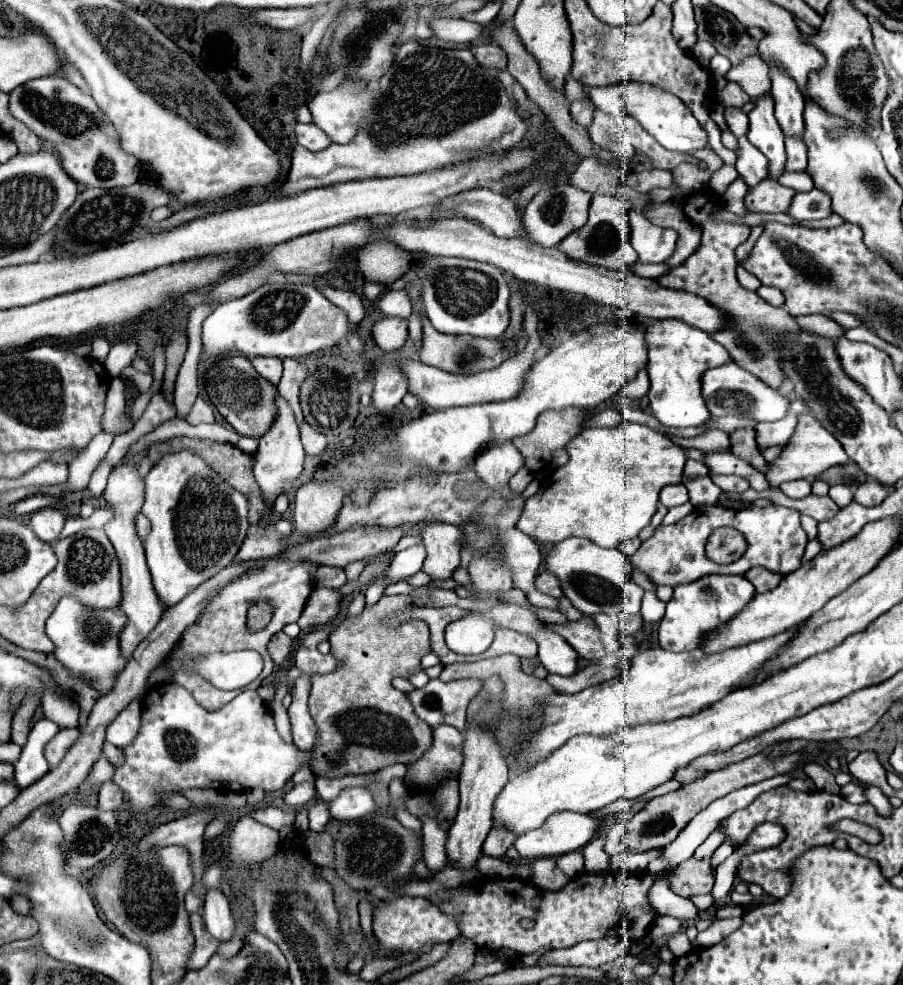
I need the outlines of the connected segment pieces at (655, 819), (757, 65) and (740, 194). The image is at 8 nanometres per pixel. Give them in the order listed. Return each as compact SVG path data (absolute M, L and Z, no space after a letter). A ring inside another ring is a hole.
M766 753L754 755L746 761L734 763L722 771L714 771L708 773L704 779L694 781L692 785L680 787L674 793L666 793L662 797L656 797L652 801L648 801L636 815L632 815L626 823L614 825L608 833L610 833L610 857L620 855L620 853L644 853L648 849L654 847L662 847L670 841L674 841L678 837L678 833L690 823L690 819L700 813L702 809L706 809L714 799L746 787L746 785L754 785L760 783L764 779L770 779L774 775L782 775L782 773L792 773L802 765L802 753L790 753L790 755L782 755L782 757L770 757Z
M746 57L742 65L734 65L724 79L730 83L738 83L750 97L760 97L770 91L770 77L768 77L768 65L758 57Z
M738 177L730 187L728 191L722 195L722 201L724 201L724 207L730 209L732 213L738 213L738 215L748 215L748 209L744 205L744 195L746 195L746 183Z

